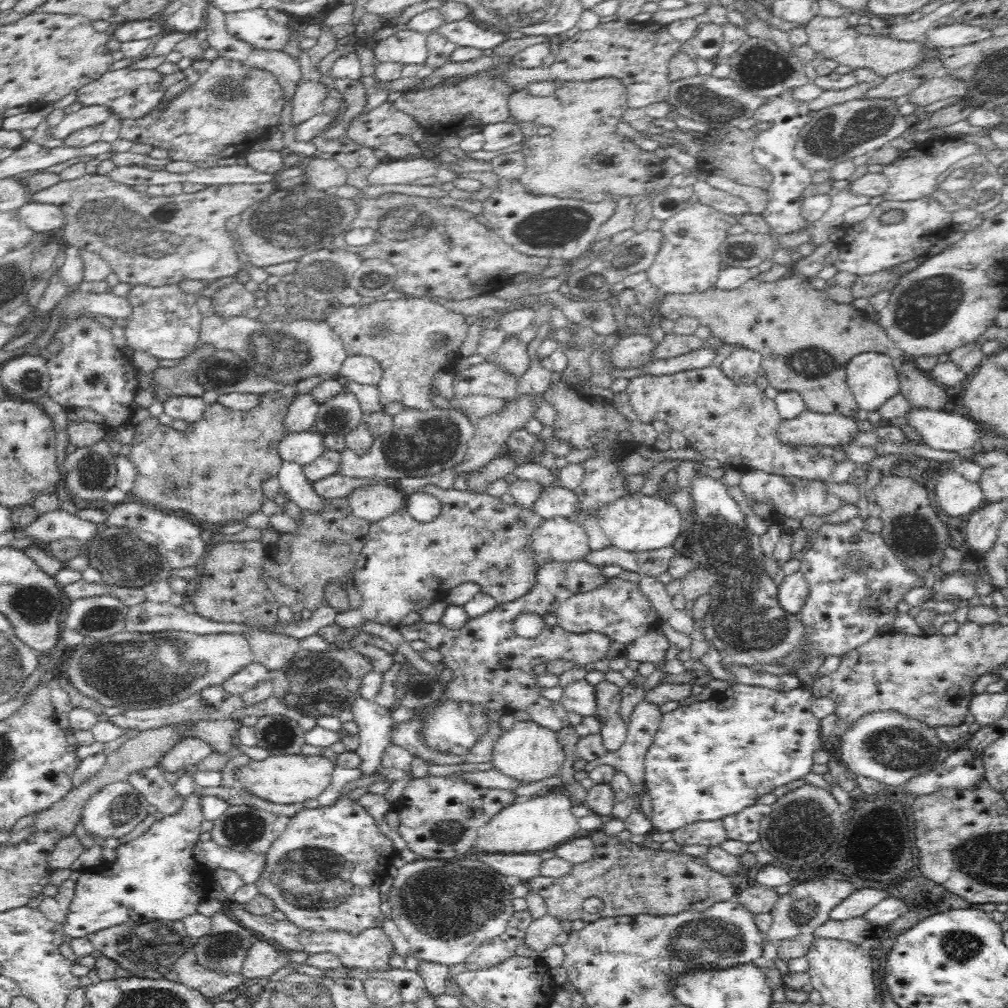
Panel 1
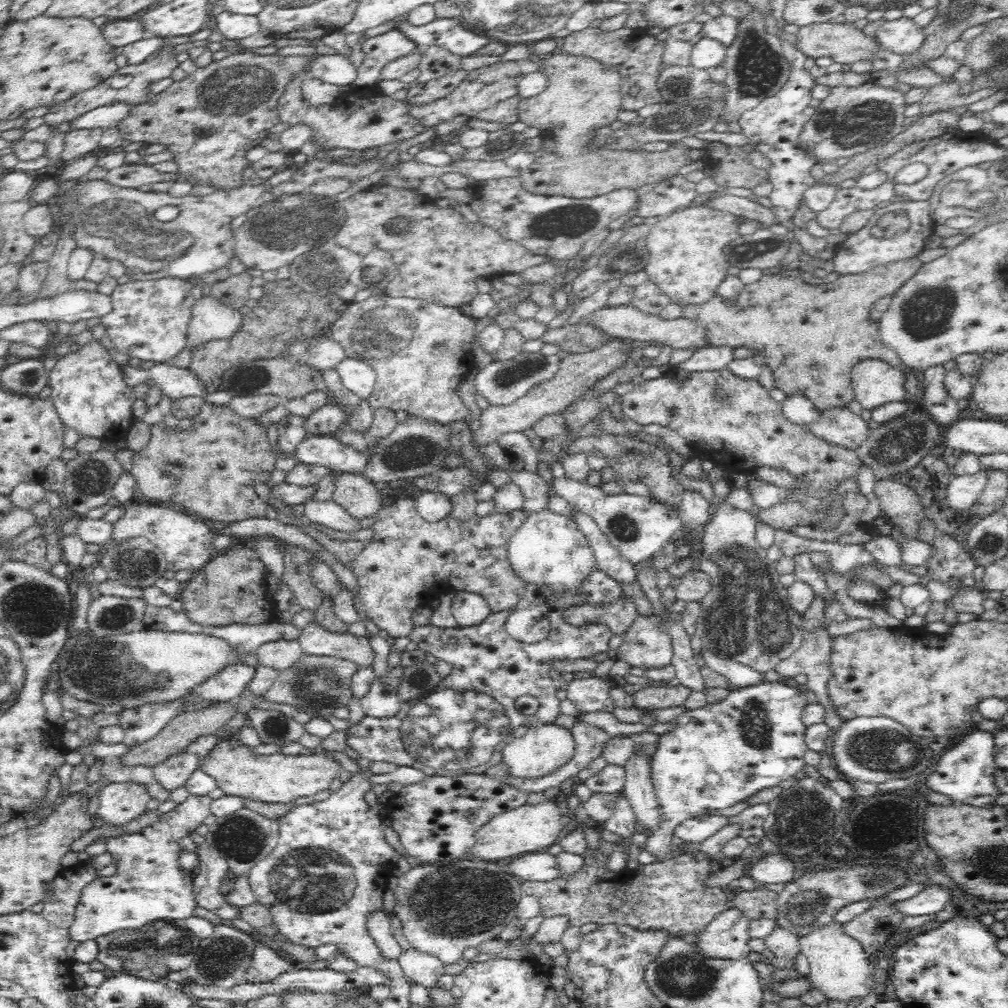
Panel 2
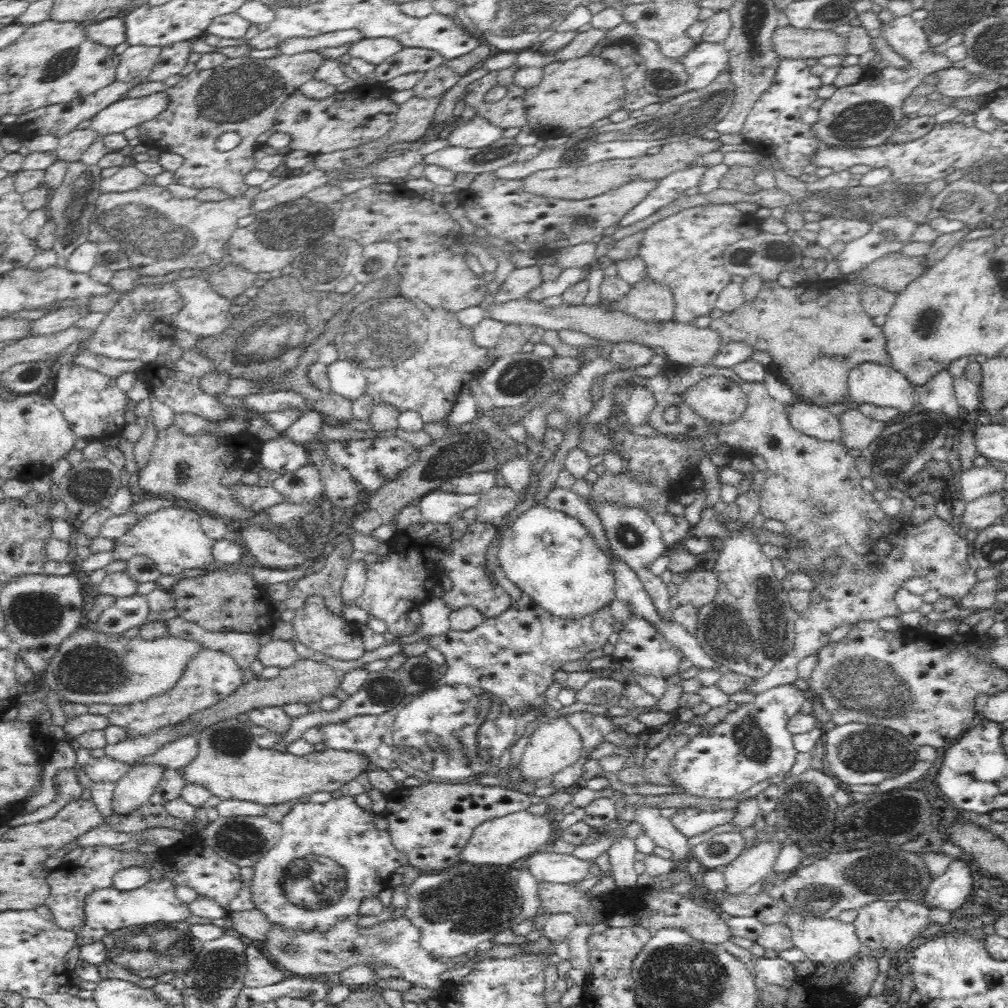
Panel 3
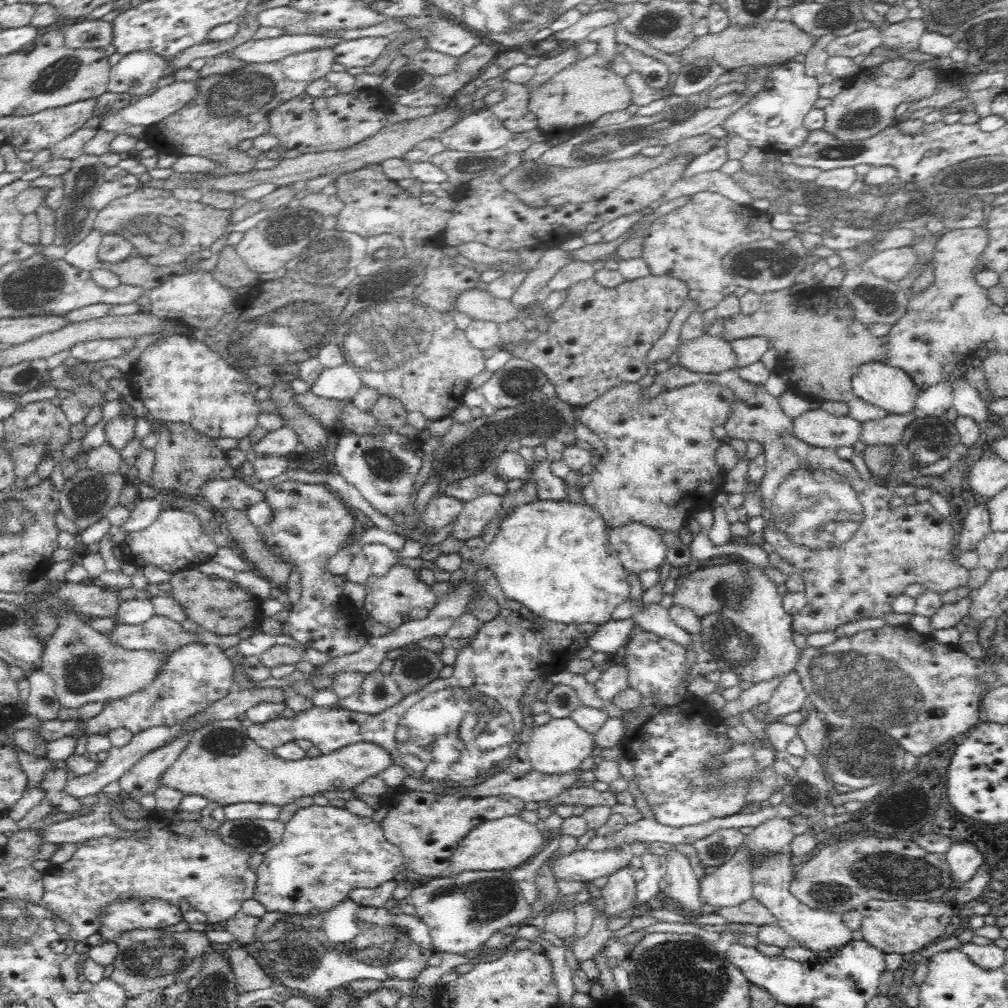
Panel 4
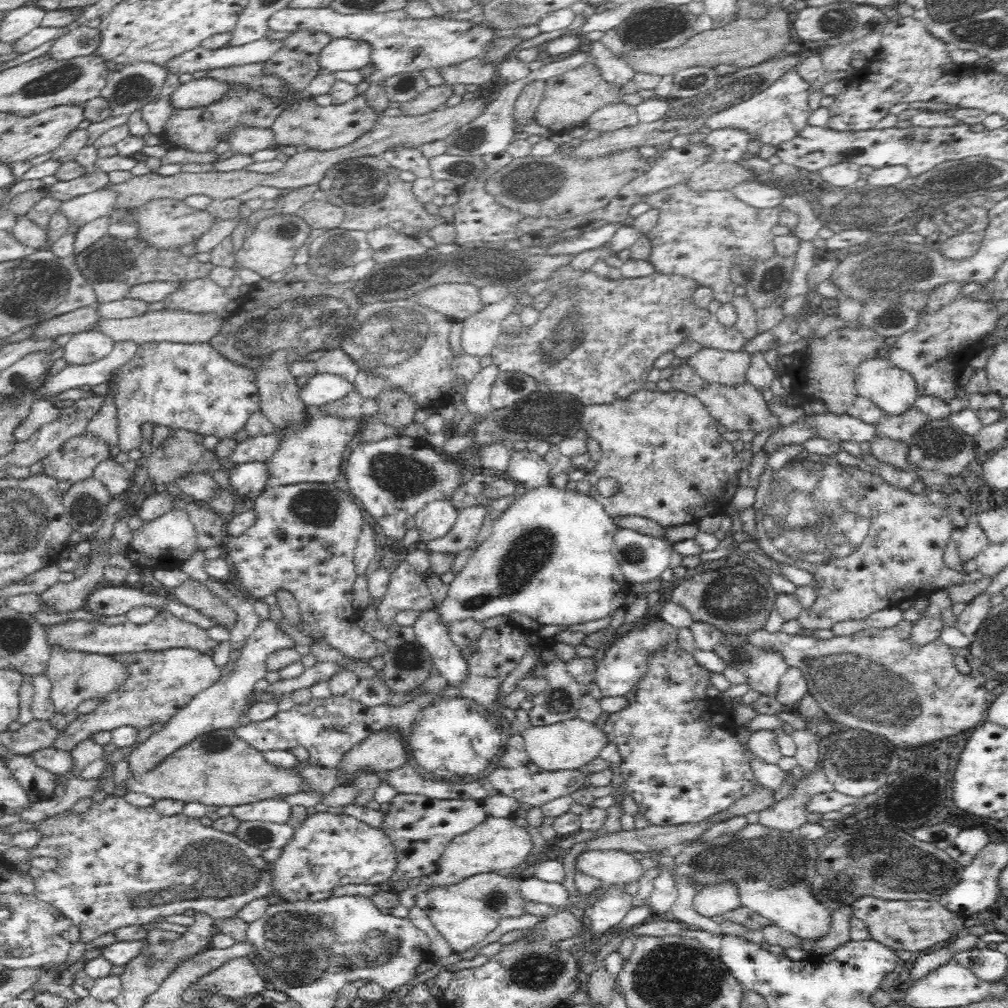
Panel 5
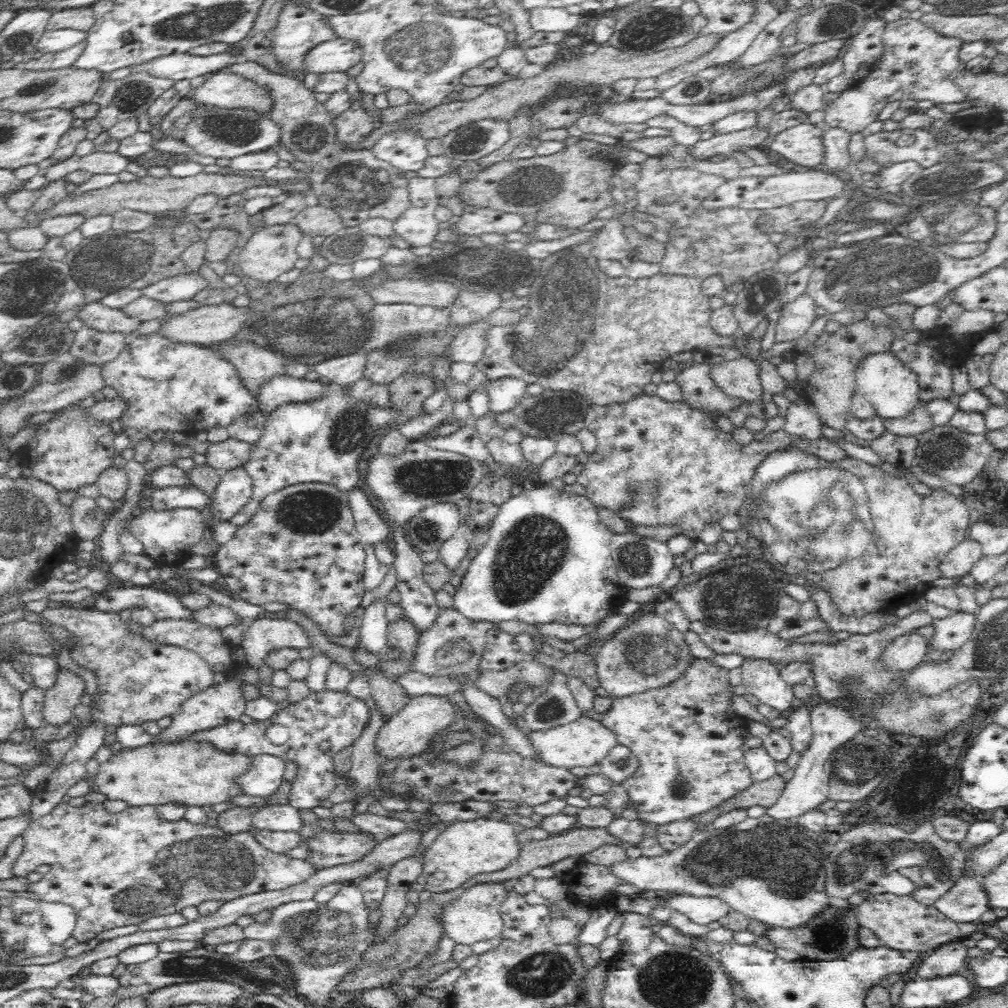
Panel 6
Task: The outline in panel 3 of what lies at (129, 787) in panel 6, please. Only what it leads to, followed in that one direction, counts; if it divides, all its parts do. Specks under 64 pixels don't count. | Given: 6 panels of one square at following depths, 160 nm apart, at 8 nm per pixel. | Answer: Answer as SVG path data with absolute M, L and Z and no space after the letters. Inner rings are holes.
M236 717L226 718L201 729L197 734L196 756L180 769L166 769L155 792L161 794L162 800L170 802L181 796L185 785L194 784L206 788L211 796L218 796L222 801L236 799L274 806L300 796L332 792L370 770L369 760L353 750L313 750L306 756L296 756L286 751L264 749L250 734L250 727L254 724L245 723Z

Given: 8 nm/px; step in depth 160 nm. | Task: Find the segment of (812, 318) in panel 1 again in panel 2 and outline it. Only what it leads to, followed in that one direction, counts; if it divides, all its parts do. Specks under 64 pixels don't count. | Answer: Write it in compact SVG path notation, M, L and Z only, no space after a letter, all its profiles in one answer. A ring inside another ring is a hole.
M918 255L912 256L912 258L904 258L904 260L894 260L894 262L888 262L888 264L878 264L878 266L874 266L868 270L868 272L858 273L853 275L844 275L841 276L837 281L833 283L821 283L819 285L812 285L810 283L806 283L802 281L802 277L800 277L800 265L795 265L789 267L785 270L774 271L773 273L766 273L762 275L758 281L755 283L750 283L745 285L742 289L742 292L736 297L733 301L730 299L724 299L720 297L720 295L714 295L708 302L704 303L704 306L698 306L698 308L679 308L675 311L676 314L685 317L686 319L692 321L698 321L705 326L706 334L707 334L707 342L710 345L714 346L727 346L732 347L734 349L737 348L750 348L750 350L754 350L756 354L759 356L759 360L765 363L768 368L772 369L773 378L775 380L775 387L783 390L788 397L800 395L806 398L809 398L815 406L818 408L820 412L823 412L828 409L833 409L834 407L845 407L848 402L855 398L851 389L851 370L855 364L862 362L864 359L880 359L893 367L898 367L905 374L905 389L906 403L913 406L916 405L916 401L918 401L922 397L922 384L916 380L916 376L900 361L900 357L898 357L898 353L887 347L879 337L879 323L873 322L870 317L871 311L874 309L875 303L885 296L892 296L903 284L906 282L911 276L914 276L924 262L918 259Z

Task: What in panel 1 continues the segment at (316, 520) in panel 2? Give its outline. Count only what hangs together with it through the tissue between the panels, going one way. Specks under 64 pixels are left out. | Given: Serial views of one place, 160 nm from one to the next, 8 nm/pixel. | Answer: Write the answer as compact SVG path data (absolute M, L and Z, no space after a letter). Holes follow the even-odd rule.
M281 461L277 477L282 491L302 510L311 514L322 514L326 510L324 500L313 492L312 483L306 479L299 464Z

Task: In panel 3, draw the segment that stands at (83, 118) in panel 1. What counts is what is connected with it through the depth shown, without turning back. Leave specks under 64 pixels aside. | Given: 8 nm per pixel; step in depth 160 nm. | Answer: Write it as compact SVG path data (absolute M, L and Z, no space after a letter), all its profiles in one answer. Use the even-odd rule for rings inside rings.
M161 91L143 98L118 100L91 118L91 128L102 137L122 134L132 126L155 119L162 111L168 110L170 99Z

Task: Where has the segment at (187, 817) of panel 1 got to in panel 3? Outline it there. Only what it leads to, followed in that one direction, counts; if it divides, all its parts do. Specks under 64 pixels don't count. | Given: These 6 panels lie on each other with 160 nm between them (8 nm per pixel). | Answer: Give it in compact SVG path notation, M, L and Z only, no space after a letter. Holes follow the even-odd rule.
M170 879L148 881L136 890L118 890L106 887L96 889L86 897L85 925L77 934L75 945L82 948L87 944L102 941L102 938L118 929L132 928L134 925L179 924L183 925L191 914L188 905L174 895L174 885Z

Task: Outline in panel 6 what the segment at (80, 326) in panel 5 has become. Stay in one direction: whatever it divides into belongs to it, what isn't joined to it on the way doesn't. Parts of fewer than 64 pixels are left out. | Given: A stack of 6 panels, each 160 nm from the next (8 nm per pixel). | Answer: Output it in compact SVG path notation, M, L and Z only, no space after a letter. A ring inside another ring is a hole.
M101 301L86 304L80 312L78 319L82 319L88 328L99 331L120 332L131 334L144 322L138 318L124 315L120 310L110 309L101 304Z

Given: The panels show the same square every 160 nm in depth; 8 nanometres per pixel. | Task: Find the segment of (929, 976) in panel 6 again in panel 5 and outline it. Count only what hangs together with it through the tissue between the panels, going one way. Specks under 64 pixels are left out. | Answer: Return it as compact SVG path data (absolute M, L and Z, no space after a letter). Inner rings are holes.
M966 934L962 938L956 937L945 944L940 949L927 953L914 961L910 976L912 982L925 978L926 975L934 970L938 970L940 965L946 964L953 960L954 955L963 950L973 949L976 946L978 937L972 934Z

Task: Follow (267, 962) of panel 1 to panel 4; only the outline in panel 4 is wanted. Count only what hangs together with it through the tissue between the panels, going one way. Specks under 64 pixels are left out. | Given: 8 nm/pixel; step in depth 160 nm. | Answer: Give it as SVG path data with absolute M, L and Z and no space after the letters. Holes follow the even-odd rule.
M226 947L226 961L233 971L239 995L274 985L273 980L261 970L256 959L250 955L247 947Z

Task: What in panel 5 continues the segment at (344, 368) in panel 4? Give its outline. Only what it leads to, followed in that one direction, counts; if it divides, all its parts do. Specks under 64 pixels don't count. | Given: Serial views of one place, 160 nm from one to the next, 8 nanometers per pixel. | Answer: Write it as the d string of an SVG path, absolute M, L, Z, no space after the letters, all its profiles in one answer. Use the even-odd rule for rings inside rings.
M318 374L310 377L309 381L298 388L298 399L309 409L317 409L346 396L353 384L344 378L332 374Z

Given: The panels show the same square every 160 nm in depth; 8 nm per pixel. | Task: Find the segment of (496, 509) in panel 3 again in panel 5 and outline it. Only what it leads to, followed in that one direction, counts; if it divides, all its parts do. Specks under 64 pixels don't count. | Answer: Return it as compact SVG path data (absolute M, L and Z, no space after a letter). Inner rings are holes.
M478 506L466 508L462 512L458 511L454 527L446 536L428 543L427 550L432 554L450 554L456 557L472 546L482 527L485 514L485 508Z

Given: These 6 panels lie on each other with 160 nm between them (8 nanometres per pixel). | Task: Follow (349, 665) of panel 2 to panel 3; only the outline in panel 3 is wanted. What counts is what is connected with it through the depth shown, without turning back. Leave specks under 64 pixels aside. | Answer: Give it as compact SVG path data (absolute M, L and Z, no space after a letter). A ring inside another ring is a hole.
M300 658L292 666L281 669L280 674L274 679L266 679L262 676L254 678L250 681L242 683L234 694L228 698L221 700L217 705L211 706L189 716L189 720L197 724L197 728L203 729L218 720L226 720L226 718L234 718L241 712L248 712L255 708L268 706L283 706L288 703L304 703L319 702L322 696L328 694L334 695L334 691L340 693L340 680L342 673L334 671L328 665L323 665L314 660Z

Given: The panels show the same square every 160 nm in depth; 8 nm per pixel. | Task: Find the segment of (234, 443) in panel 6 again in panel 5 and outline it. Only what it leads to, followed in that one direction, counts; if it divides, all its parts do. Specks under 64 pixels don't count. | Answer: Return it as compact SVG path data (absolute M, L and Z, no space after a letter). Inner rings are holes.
M276 432L266 436L247 437L236 443L235 448L226 456L231 464L244 464L245 462L264 463L278 448Z

